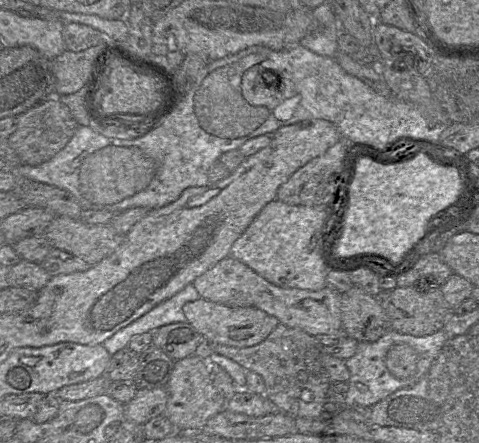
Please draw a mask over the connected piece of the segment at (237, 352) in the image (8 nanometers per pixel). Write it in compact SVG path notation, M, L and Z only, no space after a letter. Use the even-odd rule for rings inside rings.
M279 323L266 339L254 346L217 345L215 353L230 358L246 371L259 374L265 383L265 395L276 405L276 411L293 417L319 418L331 384L325 369L326 354L322 346L316 336ZM303 389L312 392L313 401L307 403L300 399Z

